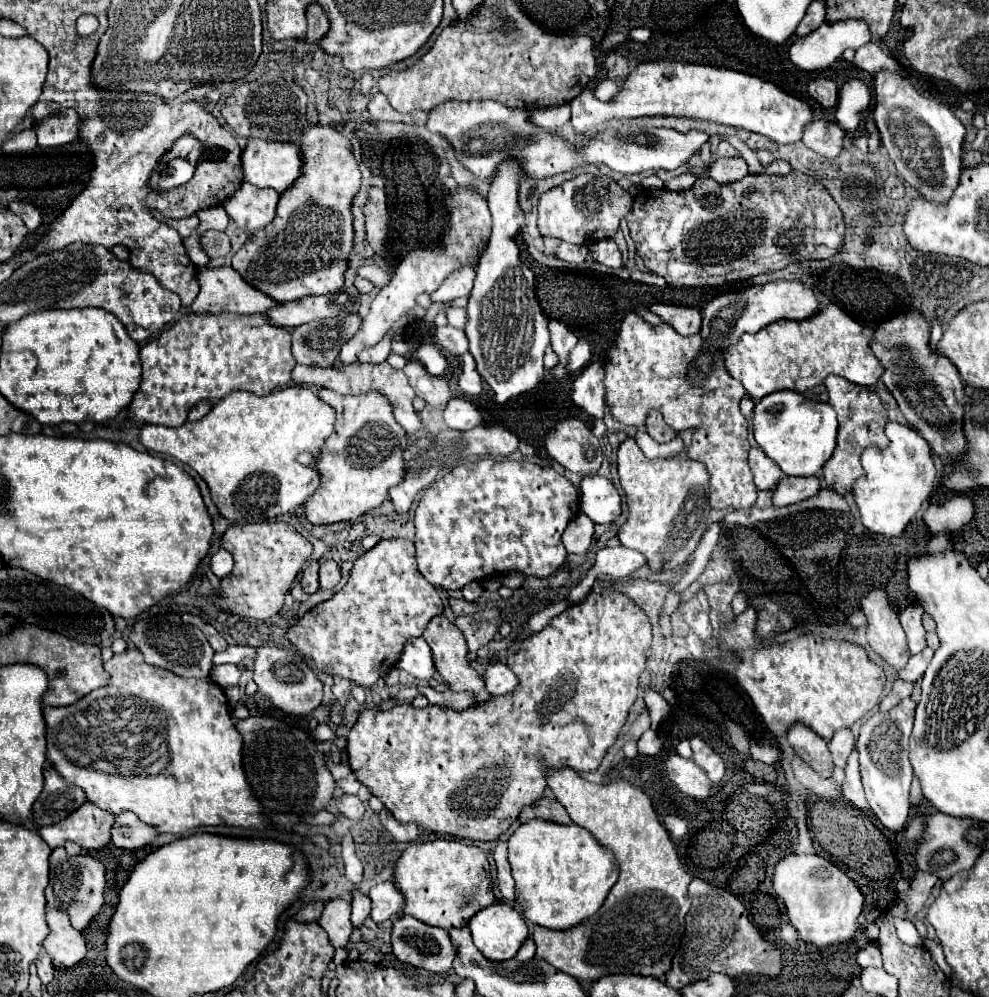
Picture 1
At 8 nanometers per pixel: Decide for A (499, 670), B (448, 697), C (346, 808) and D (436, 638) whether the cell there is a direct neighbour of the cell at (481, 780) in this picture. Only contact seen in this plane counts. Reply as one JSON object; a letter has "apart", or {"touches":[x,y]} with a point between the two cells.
{"A":{"touches":[515,675]},"B":{"touches":[450,708]},"C":{"touches":[367,789]},"D":{"touches":[482,703]}}

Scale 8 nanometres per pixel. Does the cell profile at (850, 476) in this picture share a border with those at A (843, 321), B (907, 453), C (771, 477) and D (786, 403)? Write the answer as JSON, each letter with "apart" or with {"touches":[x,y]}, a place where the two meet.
{"A":{"touches":[845,379]},"B":{"touches":[866,449]},"C":"apart","D":{"touches":[836,436]}}

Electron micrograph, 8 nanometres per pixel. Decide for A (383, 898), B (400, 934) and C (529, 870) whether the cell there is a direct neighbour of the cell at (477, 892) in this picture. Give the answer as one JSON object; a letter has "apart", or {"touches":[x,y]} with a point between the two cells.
{"A":{"touches":[402,892]},"B":{"touches":[425,923]},"C":"apart"}

